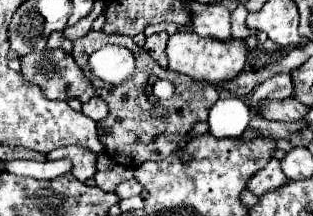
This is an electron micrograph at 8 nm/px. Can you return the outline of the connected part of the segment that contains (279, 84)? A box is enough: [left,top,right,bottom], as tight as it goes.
[249,73,293,115]

